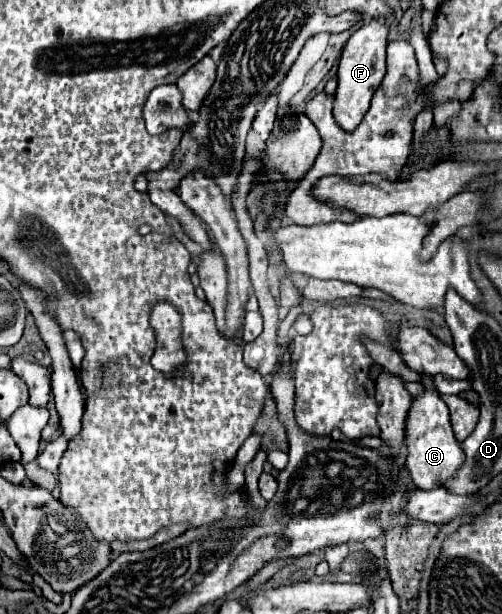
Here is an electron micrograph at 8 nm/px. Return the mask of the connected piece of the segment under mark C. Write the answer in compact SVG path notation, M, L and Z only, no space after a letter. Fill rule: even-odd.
M431 377L423 379L425 393L413 399L413 405L407 415L407 433L405 433L405 443L407 443L407 469L411 473L413 483L419 489L437 489L443 487L453 475L457 475L459 467L465 463L465 453L461 449L461 443L455 439L455 433L451 429L449 421L449 409L441 401L439 393L435 391Z

